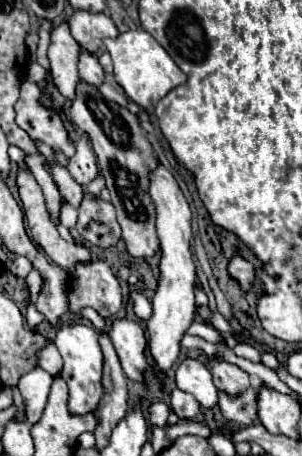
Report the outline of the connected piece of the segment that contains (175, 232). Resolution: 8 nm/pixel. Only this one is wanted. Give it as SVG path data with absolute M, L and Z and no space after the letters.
M158 162L154 170L148 172L150 196L156 206L156 228L160 238L160 280L156 294L152 298L154 314L148 320L148 348L158 372L158 386L164 386L164 374L172 368L180 354L180 338L194 320L196 302L194 302L194 284L196 270L190 256L190 238L192 238L192 214L190 206L176 182L176 178Z

